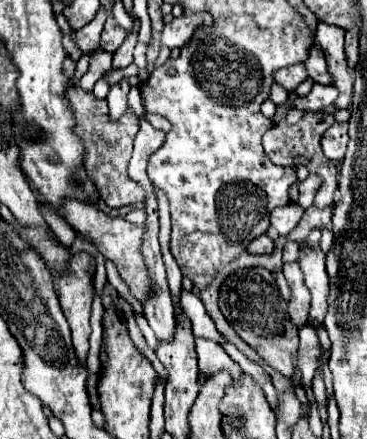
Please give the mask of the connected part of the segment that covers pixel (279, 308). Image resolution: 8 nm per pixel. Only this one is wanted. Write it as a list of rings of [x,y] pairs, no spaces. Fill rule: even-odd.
[[[246,268],[232,272],[220,286],[218,306],[228,320],[228,324],[236,330],[236,334],[252,348],[256,354],[282,376],[290,378],[294,372],[294,364],[298,362],[298,330],[288,318],[288,302],[280,296],[276,286],[276,278],[266,268]],[[232,294],[240,294],[240,300],[232,300]]]

